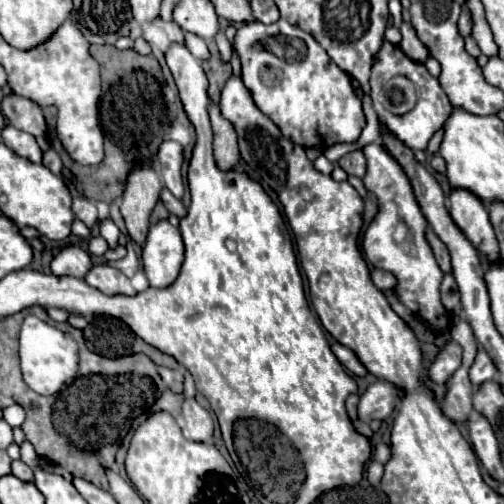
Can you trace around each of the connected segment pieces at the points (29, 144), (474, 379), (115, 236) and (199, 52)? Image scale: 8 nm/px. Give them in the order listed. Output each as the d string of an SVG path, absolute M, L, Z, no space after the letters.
M5 126L3 128L3 142L13 150L17 152L19 156L23 158L29 158L31 162L41 162L41 148L35 140L35 136L23 132L23 130L17 130L15 126Z
M479 348L477 356L475 356L475 362L473 362L473 366L469 368L469 380L471 380L471 384L473 384L473 390L479 388L483 382L495 380L495 372L497 372L497 370L495 370L495 366L493 366L489 354L487 354L483 348Z
M105 218L105 220L99 220L99 232L101 236L107 240L107 244L111 248L117 246L117 240L119 240L119 228L115 226L115 222L111 218Z
M185 34L185 46L187 46L189 52L191 52L195 58L199 58L199 60L209 60L209 56L211 56L205 40L199 38L199 36L195 36L195 34Z

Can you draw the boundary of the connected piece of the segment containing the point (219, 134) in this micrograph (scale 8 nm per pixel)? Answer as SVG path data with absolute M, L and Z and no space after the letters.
M211 104L209 108L211 126L213 126L213 156L221 170L235 170L239 166L239 148L235 130L231 130L231 122L227 122L219 114L219 106Z

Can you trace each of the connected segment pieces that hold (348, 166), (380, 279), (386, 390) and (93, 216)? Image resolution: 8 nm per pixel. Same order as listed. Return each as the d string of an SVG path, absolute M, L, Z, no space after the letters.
M355 150L355 152L349 152L345 156L339 158L339 166L351 174L351 176L357 176L357 178L363 178L365 170L367 170L367 164L365 164L365 156L361 150Z
M371 270L371 280L379 290L391 290L395 286L395 276L387 274L385 270Z
M375 382L359 400L359 418L363 422L371 422L371 418L385 420L397 403L403 398L403 390L389 382Z
M75 196L73 198L73 214L75 214L75 218L79 218L87 228L91 228L91 226L95 226L97 224L97 208L95 208L95 204L91 202L91 200L87 200L87 198L83 198L83 196Z

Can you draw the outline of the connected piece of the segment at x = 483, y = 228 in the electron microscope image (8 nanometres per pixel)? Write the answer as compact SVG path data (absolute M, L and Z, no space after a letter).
M453 188L449 194L449 212L481 256L487 256L491 262L499 260L499 244L489 222L489 210L479 196L465 188Z

